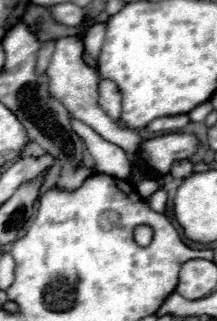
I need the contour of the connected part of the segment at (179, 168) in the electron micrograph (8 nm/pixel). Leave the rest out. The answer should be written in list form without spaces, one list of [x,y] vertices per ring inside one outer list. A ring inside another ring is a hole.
[[[180,160],[180,162],[176,162],[176,164],[172,166],[170,174],[172,174],[174,178],[182,178],[182,180],[184,180],[184,178],[188,178],[188,176],[194,174],[194,166],[192,166],[190,160]]]

